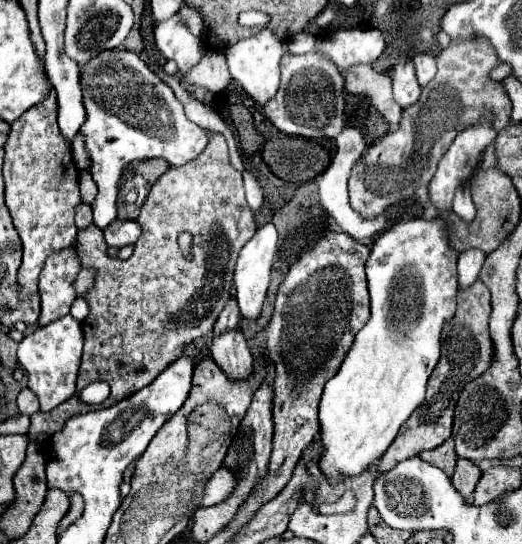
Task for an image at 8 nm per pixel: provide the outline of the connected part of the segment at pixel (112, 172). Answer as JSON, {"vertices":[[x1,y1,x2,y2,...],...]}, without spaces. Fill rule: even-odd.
{"vertices":[[103,51,93,61,81,69,81,87,83,103,87,107,87,121,81,127,85,135,85,147,91,155,91,175,99,187,97,201,93,203,93,223,103,229,117,217,117,193,121,171,127,163,139,159,163,157,171,165,185,165,185,161,195,159,207,147,209,133,187,119,181,101,175,97,173,89,167,87,133,51]]}

